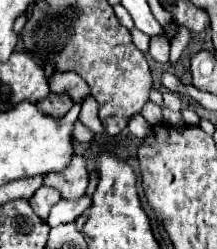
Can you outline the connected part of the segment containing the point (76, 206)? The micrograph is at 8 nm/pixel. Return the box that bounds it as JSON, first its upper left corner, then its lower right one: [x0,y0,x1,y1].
[49,197,91,227]

